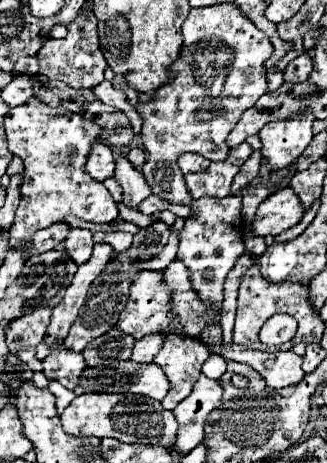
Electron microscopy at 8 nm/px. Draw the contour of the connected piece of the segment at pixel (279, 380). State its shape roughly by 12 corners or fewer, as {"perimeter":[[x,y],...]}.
{"perimeter":[[218,345],[214,353],[250,365],[268,387],[296,385],[306,375],[294,351],[268,353]]}

